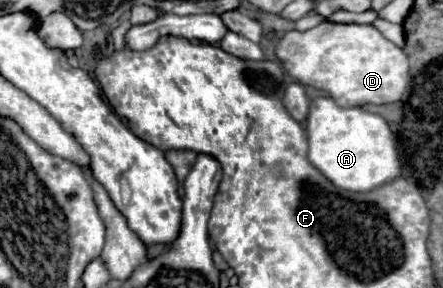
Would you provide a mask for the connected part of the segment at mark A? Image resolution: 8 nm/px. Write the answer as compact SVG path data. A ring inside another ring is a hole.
M329 96L311 100L305 132L309 140L309 162L337 188L351 192L375 190L401 174L397 148L389 124L379 114L363 108L341 108Z

